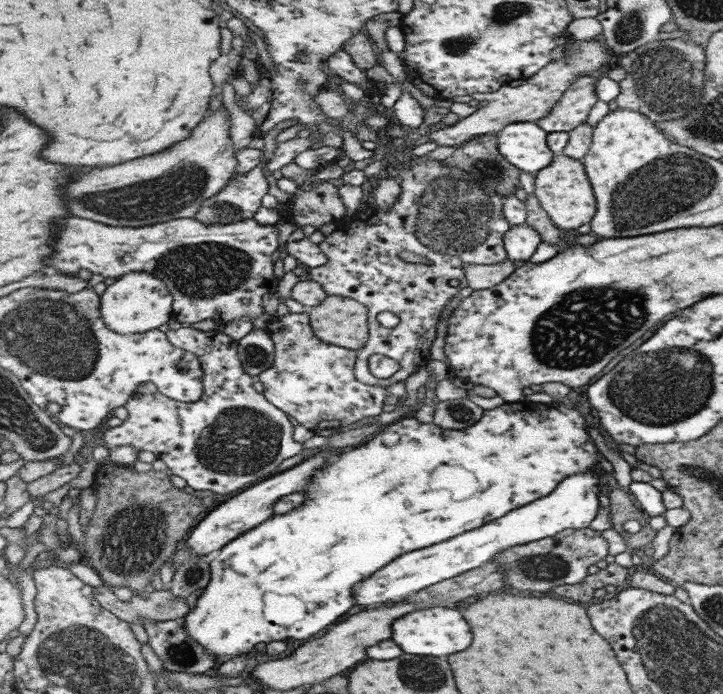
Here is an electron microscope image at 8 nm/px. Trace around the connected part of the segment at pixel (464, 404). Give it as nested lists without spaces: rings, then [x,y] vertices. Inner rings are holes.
[[[467,397],[450,401],[440,401],[434,412],[433,422],[448,430],[465,430],[479,423],[485,410]]]

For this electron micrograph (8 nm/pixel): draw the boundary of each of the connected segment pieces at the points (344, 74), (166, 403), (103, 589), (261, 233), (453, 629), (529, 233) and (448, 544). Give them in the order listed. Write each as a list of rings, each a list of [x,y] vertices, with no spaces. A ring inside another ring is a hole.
[[[340,50],[331,55],[329,67],[334,70],[339,78],[365,88],[365,93],[383,94],[383,84],[376,82],[373,78],[369,78],[366,70],[357,68],[357,64],[353,62],[353,58],[347,52]]]
[[[179,327],[176,330],[168,330],[168,339],[174,347],[181,348],[183,350],[195,353],[199,360],[201,361],[203,371],[205,371],[205,376],[203,380],[204,384],[204,393],[203,396],[197,402],[181,402],[180,400],[173,400],[169,396],[165,396],[164,393],[160,392],[160,389],[153,382],[143,383],[140,387],[137,388],[136,392],[139,393],[138,397],[129,399],[129,402],[125,404],[125,408],[128,411],[128,417],[119,425],[113,428],[109,427],[109,430],[105,432],[102,436],[99,436],[98,440],[103,446],[107,448],[115,448],[119,446],[131,445],[137,450],[149,450],[155,454],[159,459],[161,459],[164,464],[177,476],[183,478],[188,486],[194,490],[211,490],[213,493],[217,494],[233,494],[233,492],[242,492],[248,488],[254,487],[259,482],[264,480],[269,480],[275,474],[275,470],[283,464],[283,460],[287,458],[293,458],[297,454],[303,452],[303,443],[295,442],[293,440],[293,424],[289,422],[287,418],[288,413],[281,410],[276,404],[273,404],[272,401],[266,397],[259,387],[257,379],[255,379],[248,370],[244,368],[244,365],[241,362],[240,354],[238,352],[237,346],[239,346],[239,341],[235,338],[230,338],[227,334],[215,332],[204,332],[195,330],[192,327]]]
[[[107,584],[97,586],[95,588],[95,596],[97,600],[100,600],[101,605],[111,612],[116,613],[121,620],[126,620],[131,623],[139,624],[145,627],[145,620],[155,620],[155,622],[167,622],[167,621],[181,621],[188,614],[188,607],[185,598],[177,598],[173,592],[169,590],[169,587],[162,591],[152,591],[143,596],[132,596],[129,601],[123,602],[115,596],[112,587]]]
[[[73,216],[69,220],[61,220],[61,227],[57,231],[57,242],[53,243],[53,248],[57,251],[53,251],[53,255],[49,257],[49,267],[51,271],[60,272],[63,276],[77,275],[81,270],[89,270],[91,273],[100,274],[104,278],[121,279],[123,276],[131,274],[131,272],[149,272],[149,274],[157,275],[164,280],[165,284],[168,285],[168,290],[174,297],[174,312],[173,316],[179,323],[188,322],[201,322],[201,320],[213,320],[216,325],[222,322],[235,322],[239,318],[259,318],[263,314],[263,308],[261,302],[263,302],[263,296],[265,294],[274,294],[279,290],[279,284],[281,280],[277,278],[275,274],[275,264],[273,262],[273,252],[279,248],[279,234],[277,234],[277,226],[275,225],[261,225],[259,221],[255,221],[254,218],[245,220],[236,224],[227,225],[205,225],[200,221],[189,219],[176,219],[170,222],[160,223],[157,225],[129,228],[129,227],[115,227],[112,225],[103,224],[96,222],[95,220],[88,220],[85,218],[78,218]],[[243,300],[249,300],[249,303],[243,304]]]
[[[435,608],[429,610],[417,610],[409,616],[395,622],[395,636],[393,640],[407,652],[407,654],[423,654],[423,656],[449,656],[463,652],[473,642],[473,630],[471,624],[465,620],[465,616],[459,610],[451,608]]]
[[[528,223],[513,227],[504,238],[508,259],[513,262],[527,263],[539,248],[542,240],[541,234]]]
[[[594,469],[571,475],[561,481],[551,494],[512,510],[509,514],[488,522],[481,528],[397,557],[387,567],[375,572],[371,578],[365,579],[365,584],[359,584],[359,588],[355,588],[355,596],[353,597],[357,599],[357,604],[363,606],[378,606],[385,602],[403,601],[403,598],[407,598],[414,592],[423,590],[423,588],[479,568],[500,555],[501,552],[508,551],[509,548],[548,539],[569,529],[576,529],[577,531],[588,529],[601,510],[599,507],[601,506],[599,494],[601,494],[602,486],[600,470]]]

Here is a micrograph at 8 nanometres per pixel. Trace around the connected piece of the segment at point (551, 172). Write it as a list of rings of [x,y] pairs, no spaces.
[[[557,154],[552,166],[540,171],[536,176],[536,190],[533,194],[548,212],[554,226],[565,231],[575,231],[583,224],[592,223],[596,216],[597,200],[584,163],[565,154]]]

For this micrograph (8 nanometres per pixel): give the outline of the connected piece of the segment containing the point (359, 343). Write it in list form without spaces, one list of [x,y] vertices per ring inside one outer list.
[[[329,296],[319,306],[309,308],[308,313],[313,330],[321,340],[357,351],[367,346],[370,328],[369,309],[362,302],[353,298]]]

